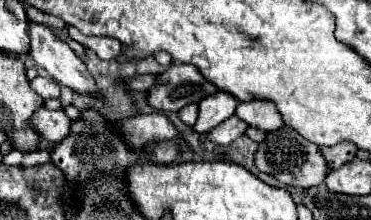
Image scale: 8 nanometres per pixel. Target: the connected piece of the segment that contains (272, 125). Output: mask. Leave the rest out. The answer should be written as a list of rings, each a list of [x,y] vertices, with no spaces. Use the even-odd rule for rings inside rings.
[[[250,101],[250,103],[238,103],[236,115],[246,121],[250,127],[258,127],[264,131],[276,131],[284,127],[282,115],[278,113],[276,105],[272,101]]]

